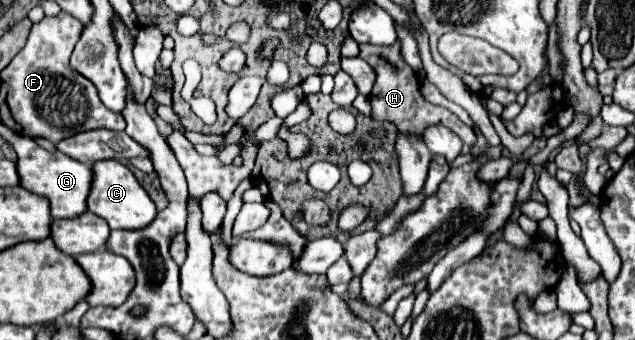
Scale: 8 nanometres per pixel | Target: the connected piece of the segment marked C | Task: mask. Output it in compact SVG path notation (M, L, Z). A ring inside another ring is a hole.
M99 160L99 164L93 164L93 184L87 198L87 210L105 218L111 230L137 230L145 228L155 216L155 204L147 196L147 192L141 188L133 172L123 166L117 160Z

